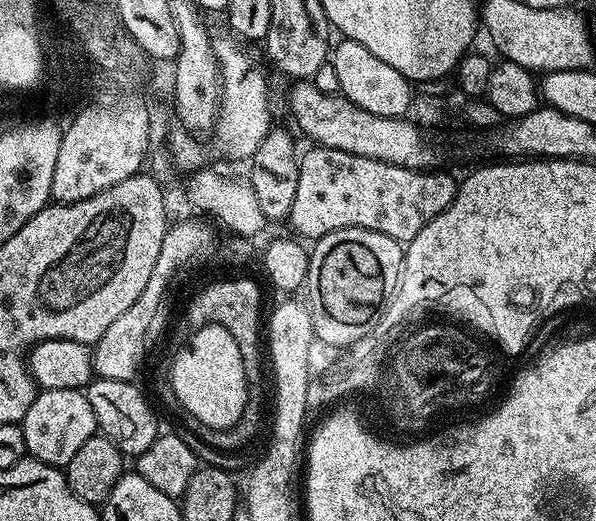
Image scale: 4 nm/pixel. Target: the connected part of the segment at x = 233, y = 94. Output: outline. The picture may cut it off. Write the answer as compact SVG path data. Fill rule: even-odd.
M227 36L221 37L220 40L218 37L217 40L221 107L219 119L213 129L213 137L215 136L216 142L223 147L225 155L246 161L254 157L257 146L261 146L261 142L273 127L271 96L267 93L266 74L255 65L254 58L243 49L246 47L238 39Z

